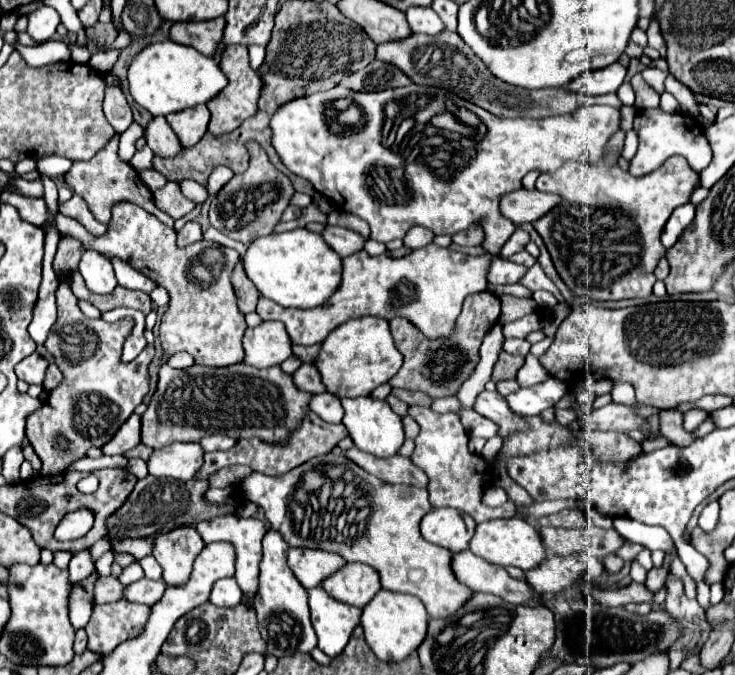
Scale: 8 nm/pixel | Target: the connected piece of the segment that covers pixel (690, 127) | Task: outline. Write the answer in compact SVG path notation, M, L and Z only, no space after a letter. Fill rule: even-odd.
M661 108L639 110L635 114L635 130L639 134L639 150L631 160L629 168L633 176L655 172L671 156L683 156L689 162L689 166L697 172L707 168L707 164L711 162L711 146L705 140L703 126L697 118L691 118L687 114L667 114Z

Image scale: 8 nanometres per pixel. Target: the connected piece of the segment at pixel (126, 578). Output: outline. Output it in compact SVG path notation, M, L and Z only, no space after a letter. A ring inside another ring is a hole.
M133 562L133 564L129 564L127 568L123 568L123 572L121 572L121 576L119 576L119 582L123 582L125 586L127 584L131 584L131 582L137 582L137 580L141 580L145 574L143 574L143 568L139 566L139 562Z

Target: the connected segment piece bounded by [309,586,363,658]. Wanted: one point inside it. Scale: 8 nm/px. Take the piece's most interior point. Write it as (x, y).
(334, 622)

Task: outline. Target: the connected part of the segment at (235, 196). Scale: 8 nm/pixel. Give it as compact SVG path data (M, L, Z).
M251 142L247 144L251 162L249 168L243 174L235 174L211 200L209 206L209 222L219 232L227 234L233 240L239 240L243 244L253 242L259 236L269 236L273 226L279 222L283 210L289 206L295 188L289 182L285 174L281 174L267 158L265 150Z

